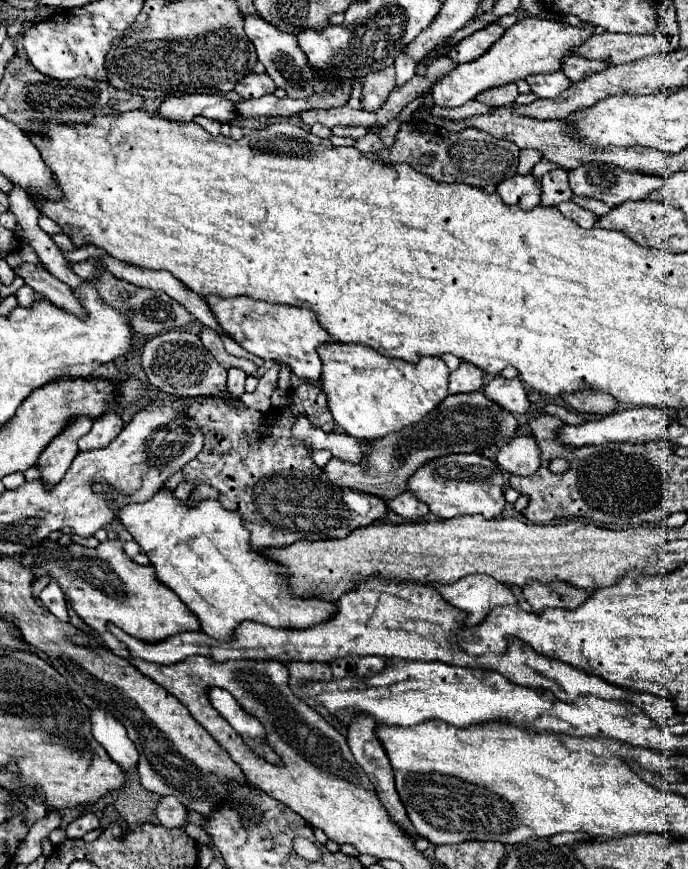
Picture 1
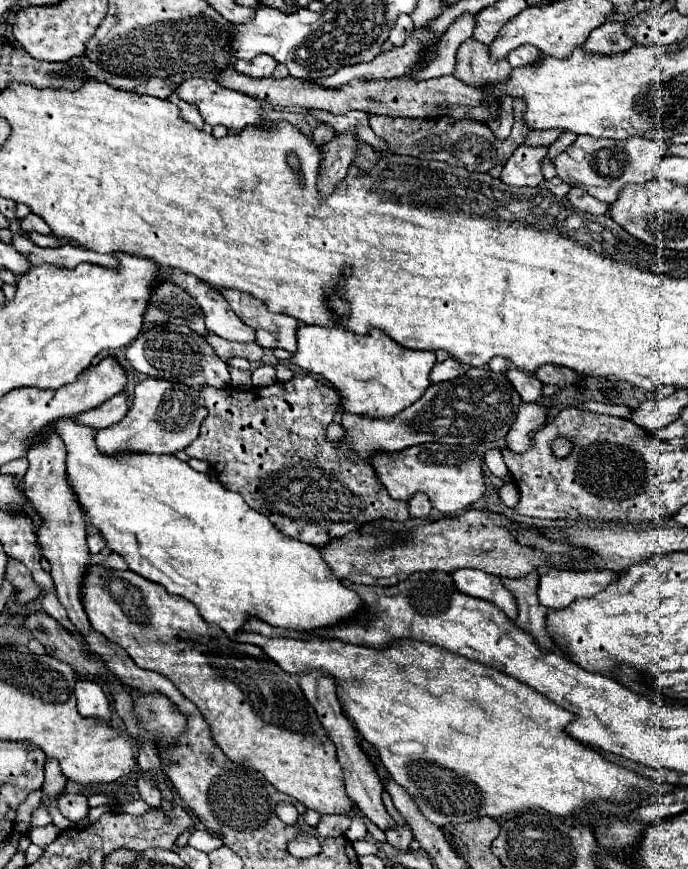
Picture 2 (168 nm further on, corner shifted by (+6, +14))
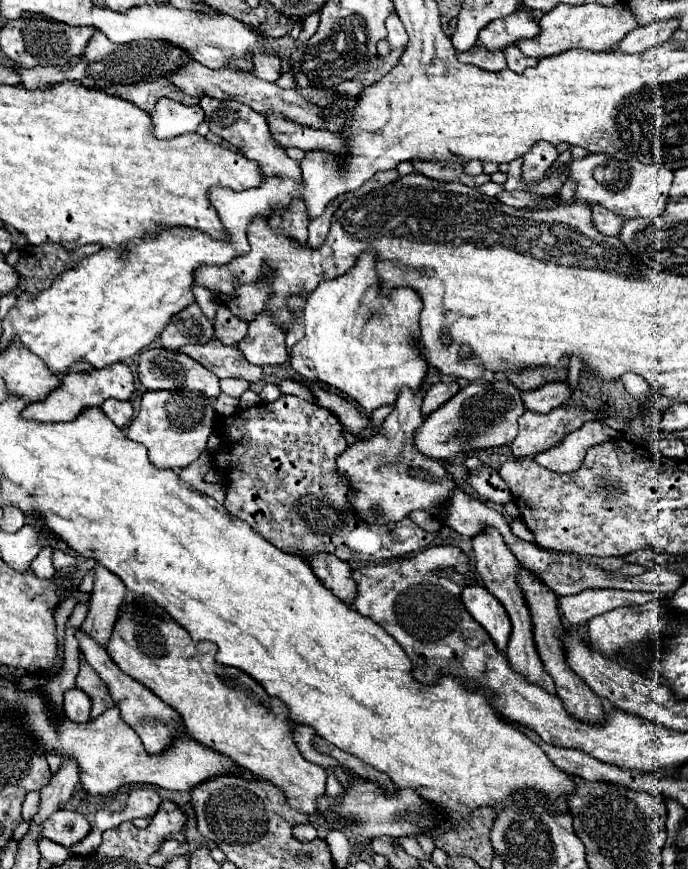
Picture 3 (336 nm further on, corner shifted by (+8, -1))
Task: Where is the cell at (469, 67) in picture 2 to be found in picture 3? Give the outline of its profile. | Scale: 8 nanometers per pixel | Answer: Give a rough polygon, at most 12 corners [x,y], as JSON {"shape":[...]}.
{"shape":[[480,42],[468,52],[456,52],[460,62],[482,70],[506,68],[502,50],[488,50]]}

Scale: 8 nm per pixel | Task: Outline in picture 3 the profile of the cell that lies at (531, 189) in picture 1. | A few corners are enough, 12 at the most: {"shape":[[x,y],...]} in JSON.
{"shape":[[548,142],[536,144],[522,156],[522,178],[542,180],[556,162],[558,150]]}

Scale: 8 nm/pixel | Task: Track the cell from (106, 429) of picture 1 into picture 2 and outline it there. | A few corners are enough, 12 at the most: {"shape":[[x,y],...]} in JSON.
{"shape":[[118,393],[74,421],[92,429],[118,423],[128,411],[126,393]]}

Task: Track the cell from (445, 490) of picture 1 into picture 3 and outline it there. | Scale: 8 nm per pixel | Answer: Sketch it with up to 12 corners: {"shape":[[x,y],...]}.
{"shape":[[424,388],[336,460],[366,524],[442,512],[452,476],[412,448]]}

